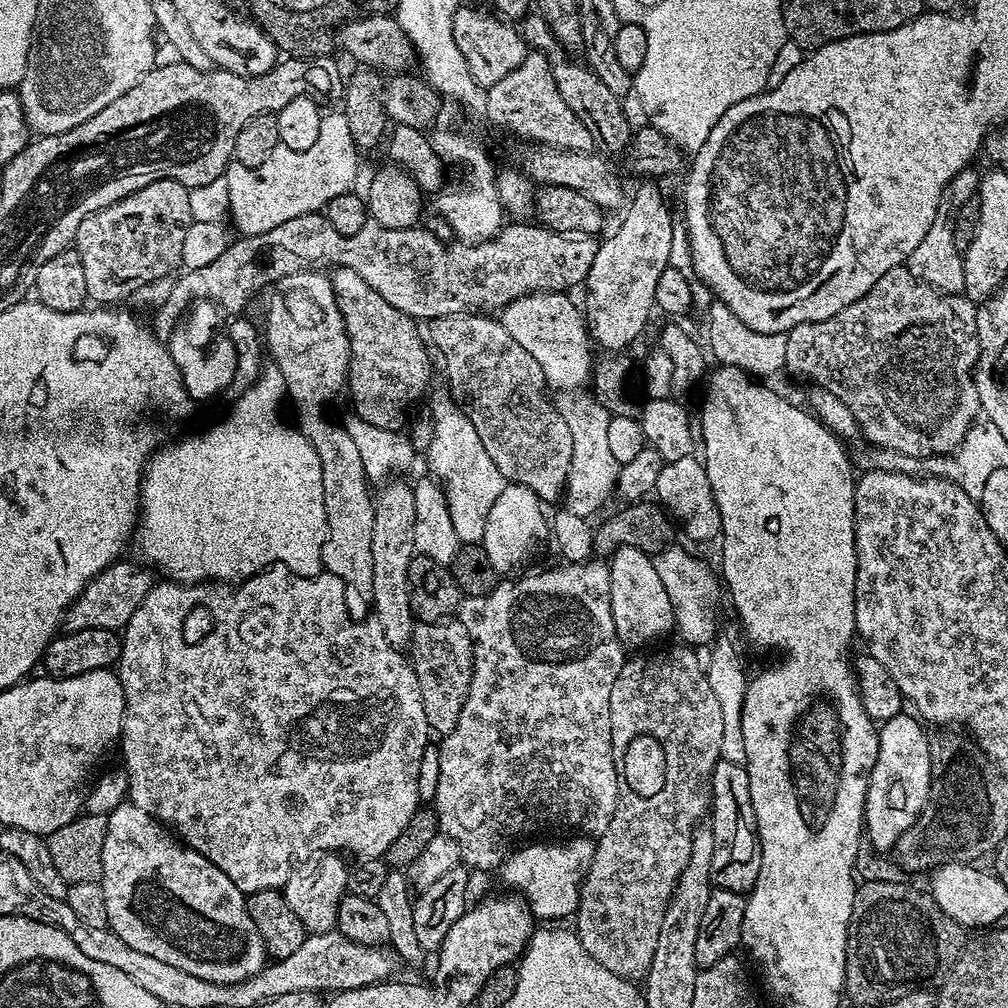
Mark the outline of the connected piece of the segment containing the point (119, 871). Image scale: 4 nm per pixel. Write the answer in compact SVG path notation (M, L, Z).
M130 802L119 804L114 811L107 813L107 818L106 842L102 842L102 874L104 877L100 879L100 886L106 898L108 927L114 934L118 934L118 938L122 938L122 942L126 942L126 946L140 951L141 954L150 954L150 958L159 958L161 962L166 962L170 966L178 966L178 970L186 970L186 974L194 974L198 978L204 978L206 982L233 984L242 982L246 977L262 971L266 963L264 943L254 922L250 922L245 893L240 892L238 886L234 886L234 882L230 882L230 878L226 878L226 874L222 874L222 870L218 870L218 866L214 866L214 862L210 862L205 856L198 854L198 850L181 842L165 825L150 814L146 814L146 810L142 810Z

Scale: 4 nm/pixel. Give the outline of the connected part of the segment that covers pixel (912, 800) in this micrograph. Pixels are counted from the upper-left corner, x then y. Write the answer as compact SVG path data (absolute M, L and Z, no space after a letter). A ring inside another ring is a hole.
M901 714L899 716L895 716L894 718L890 718L889 720L883 721L879 725L878 731L880 733L880 741L878 742L878 758L874 762L874 770L870 774L870 778L868 779L868 793L866 794L866 802L864 803L864 827L866 829L866 840L873 844L874 847L877 848L880 852L888 852L891 853L893 849L896 847L896 843L898 842L898 838L904 831L907 830L913 822L920 816L920 811L928 805L928 801L930 797L933 795L932 792L932 752L934 756L934 748L931 748L928 745L928 736L924 733L925 725L921 723L919 719L915 715L909 714Z

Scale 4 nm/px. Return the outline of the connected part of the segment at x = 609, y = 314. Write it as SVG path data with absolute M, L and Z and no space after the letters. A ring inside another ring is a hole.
M644 182L636 192L636 197L627 205L628 213L616 228L613 236L605 235L600 240L598 254L594 254L594 266L586 281L588 288L588 308L586 323L597 345L612 350L624 350L644 332L648 319L654 313L658 278L662 270L670 267L672 256L672 216L659 183ZM597 340L597 341L596 341Z

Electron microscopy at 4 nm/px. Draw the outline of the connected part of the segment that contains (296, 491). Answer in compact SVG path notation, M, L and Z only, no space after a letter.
M255 383L251 386L245 387L244 392L237 400L231 401L228 413L221 418L217 424L209 426L205 432L200 432L197 436L188 436L185 440L180 440L177 444L173 442L165 443L163 446L156 449L148 458L147 465L144 469L144 479L140 481L140 515L138 517L138 523L134 533L134 548L140 551L139 559L143 561L145 565L151 566L157 573L161 572L161 577L167 578L172 582L179 582L182 584L202 584L205 582L239 582L241 580L249 580L251 576L257 576L259 572L263 572L264 569L269 568L271 564L284 564L290 570L294 570L294 574L299 576L319 576L322 571L322 565L320 559L322 558L322 546L326 542L328 537L328 523L326 522L326 506L324 505L324 495L322 494L322 462L318 462L318 454L314 450L314 446L308 441L308 439L300 433L299 427L291 426L287 428L282 424L278 418L277 412L270 406L270 402L266 399L266 394L262 391L261 383Z

